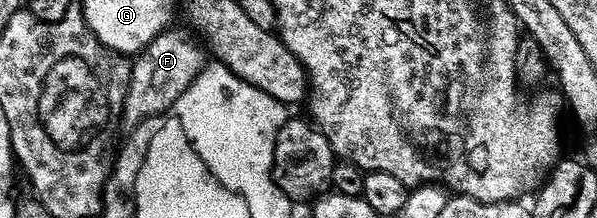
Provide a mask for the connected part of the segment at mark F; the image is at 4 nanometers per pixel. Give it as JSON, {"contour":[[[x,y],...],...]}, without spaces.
{"contour":[[[180,27],[164,30],[134,57],[130,65],[127,94],[121,106],[120,123],[124,127],[126,124],[126,129],[132,130],[144,120],[164,114],[207,66],[204,47],[196,39],[189,38],[186,27]]]}

